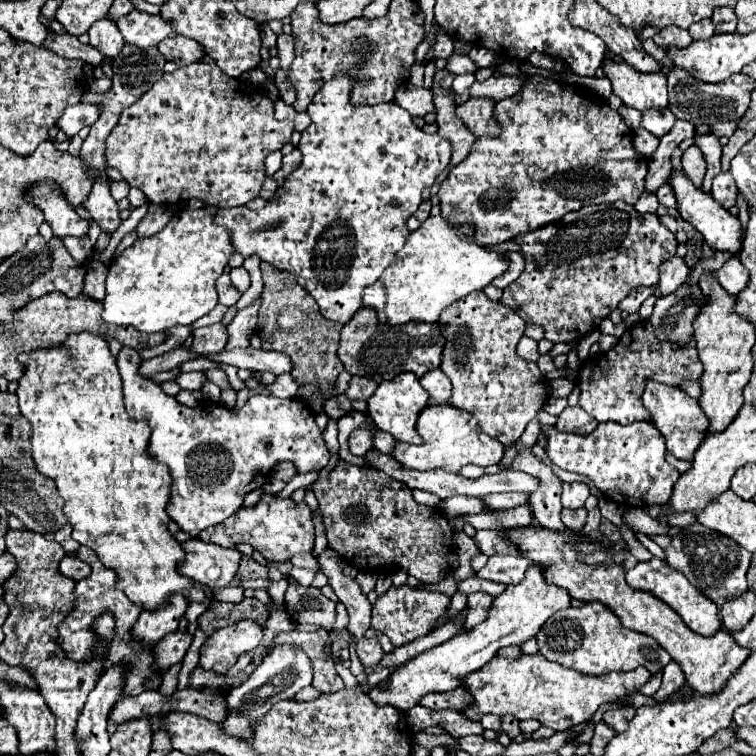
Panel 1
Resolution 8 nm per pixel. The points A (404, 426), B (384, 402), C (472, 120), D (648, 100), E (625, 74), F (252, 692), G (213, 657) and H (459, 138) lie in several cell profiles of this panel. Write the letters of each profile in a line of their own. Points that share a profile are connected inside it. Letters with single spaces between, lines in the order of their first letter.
A B
C
D E
F
G
H

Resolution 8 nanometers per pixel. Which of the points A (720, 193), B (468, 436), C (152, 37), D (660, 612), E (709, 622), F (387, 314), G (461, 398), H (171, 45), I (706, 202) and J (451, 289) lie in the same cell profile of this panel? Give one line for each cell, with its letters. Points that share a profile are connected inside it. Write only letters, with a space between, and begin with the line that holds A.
A
B
C
D
E
F J
G
H
I

